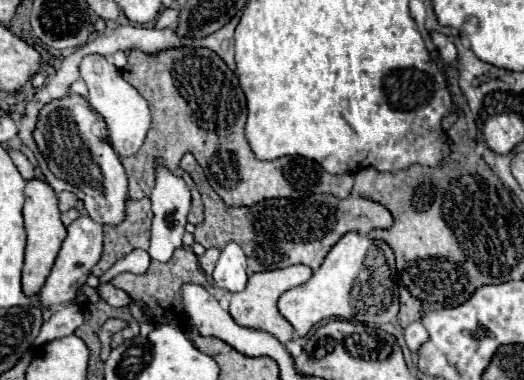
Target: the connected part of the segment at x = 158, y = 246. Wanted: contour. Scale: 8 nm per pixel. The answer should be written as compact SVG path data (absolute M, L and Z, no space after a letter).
M159 166L157 168L157 182L151 192L151 208L153 208L153 228L151 228L151 246L149 246L149 256L159 262L167 262L173 256L173 250L181 246L181 236L185 234L185 224L187 224L187 212L191 206L191 192L185 184L183 178L173 176L167 168Z

